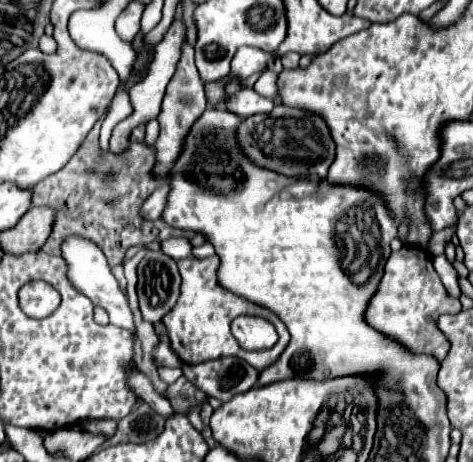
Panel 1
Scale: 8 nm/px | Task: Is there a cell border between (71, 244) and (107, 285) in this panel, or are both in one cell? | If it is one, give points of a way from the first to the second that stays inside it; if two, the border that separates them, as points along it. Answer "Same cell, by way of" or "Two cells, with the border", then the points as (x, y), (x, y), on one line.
Same cell, by way of (88, 265)

